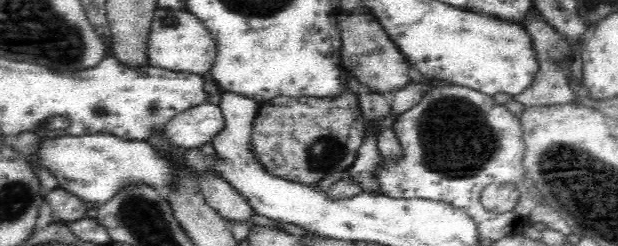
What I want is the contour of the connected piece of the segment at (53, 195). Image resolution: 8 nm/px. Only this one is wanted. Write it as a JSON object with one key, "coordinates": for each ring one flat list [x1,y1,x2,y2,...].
{"coordinates":[[59,187,45,191,44,198,58,223,66,225,73,221,79,221,87,215,87,203]]}

